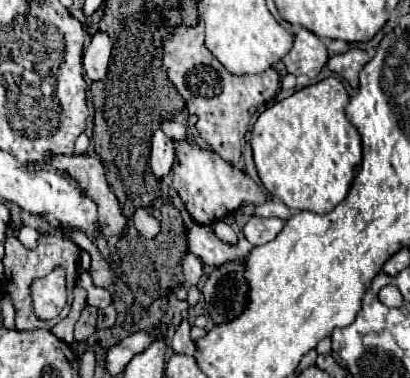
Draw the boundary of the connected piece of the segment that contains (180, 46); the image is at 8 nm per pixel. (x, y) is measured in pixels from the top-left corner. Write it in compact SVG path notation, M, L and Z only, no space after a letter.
M198 20L194 28L178 28L172 38L164 44L164 68L172 84L180 90L186 100L186 108L190 114L198 116L196 130L204 142L226 162L238 164L244 136L248 132L250 108L254 104L266 104L278 90L280 78L274 68L268 68L254 76L232 76L224 70L224 66L210 54L204 44L204 24Z

